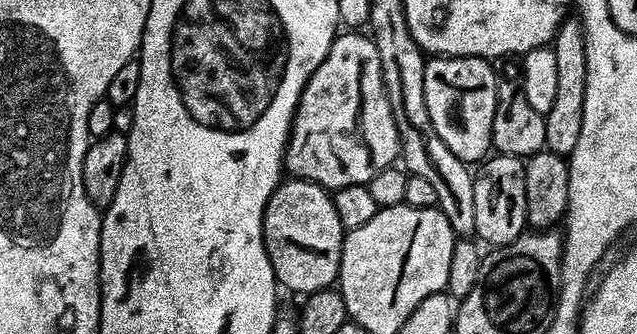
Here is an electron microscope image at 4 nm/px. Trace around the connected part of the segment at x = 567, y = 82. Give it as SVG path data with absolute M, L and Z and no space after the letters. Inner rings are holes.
M569 17L563 21L551 46L557 60L557 84L553 109L543 116L546 150L570 157L577 145L577 137L581 137L581 121L585 117L585 49L583 27L578 18Z

